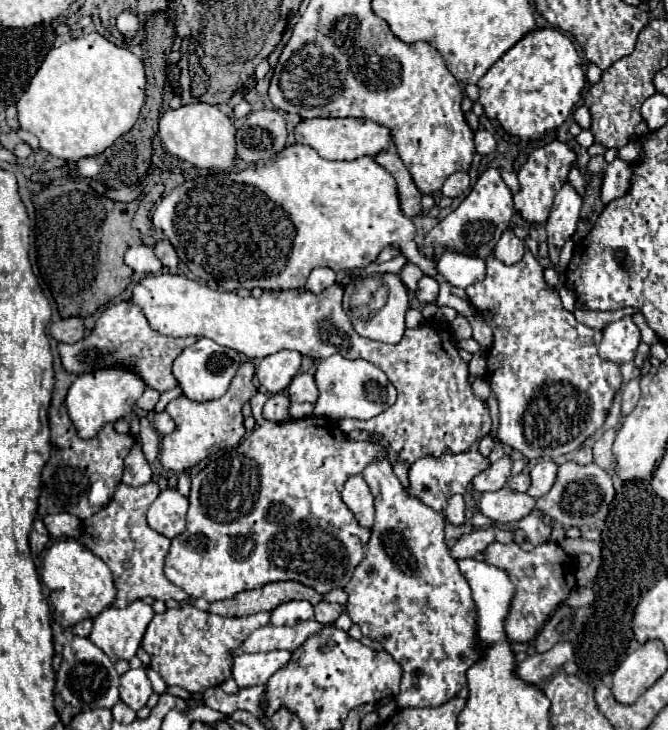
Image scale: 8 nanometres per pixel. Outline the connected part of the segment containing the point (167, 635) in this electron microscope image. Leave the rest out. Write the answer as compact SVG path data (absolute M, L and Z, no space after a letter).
M183 604L181 608L153 616L143 638L143 648L151 656L151 668L161 674L165 684L181 686L187 692L205 692L233 676L231 648L239 648L255 628L267 626L269 618L269 612L257 612L245 618L223 618Z

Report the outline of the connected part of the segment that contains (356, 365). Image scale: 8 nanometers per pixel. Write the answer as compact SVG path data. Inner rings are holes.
M329 356L315 362L315 384L319 388L319 398L313 408L313 416L327 416L333 420L357 418L369 420L381 414L385 408L395 404L395 388L387 380L385 372L367 360L349 360L345 356Z

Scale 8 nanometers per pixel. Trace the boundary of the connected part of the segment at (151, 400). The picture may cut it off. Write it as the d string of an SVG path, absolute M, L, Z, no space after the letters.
M145 388L143 396L137 400L137 406L139 406L143 412L151 412L157 402L159 402L159 392L157 392L157 390L151 390L151 388Z

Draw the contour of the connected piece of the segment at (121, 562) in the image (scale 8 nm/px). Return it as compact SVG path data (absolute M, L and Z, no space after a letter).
M123 482L117 484L111 502L101 508L91 518L83 520L83 534L77 538L85 548L89 548L95 556L99 556L113 572L113 582L117 588L117 596L113 600L113 608L125 608L131 602L151 596L155 600L177 600L187 602L189 596L175 584L171 584L163 574L163 560L169 552L171 540L149 528L145 514L153 500L159 496L159 486L155 482L147 482L139 488L131 488Z

